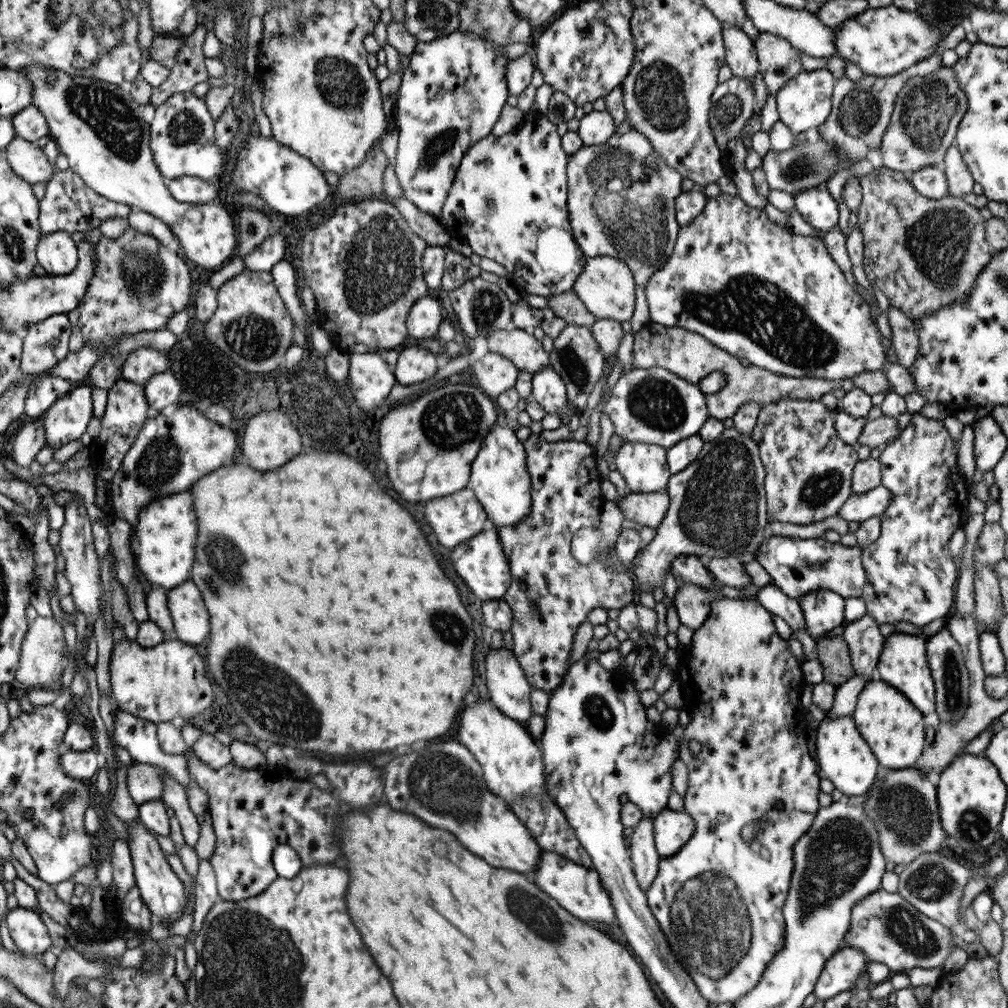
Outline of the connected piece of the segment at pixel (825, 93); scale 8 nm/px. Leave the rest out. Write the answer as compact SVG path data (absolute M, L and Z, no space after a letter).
M815 69L797 73L789 79L774 94L775 103L777 104L777 114L779 121L791 130L791 134L797 135L805 133L809 128L817 128L823 123L831 110L831 95L835 81L827 69Z

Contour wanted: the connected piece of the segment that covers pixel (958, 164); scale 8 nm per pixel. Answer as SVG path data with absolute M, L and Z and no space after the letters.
M954 145L945 150L942 161L941 167L945 174L945 181L947 181L948 194L962 198L971 192L974 181L959 150Z

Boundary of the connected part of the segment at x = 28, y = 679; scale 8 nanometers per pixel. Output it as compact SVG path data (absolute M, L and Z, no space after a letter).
M35 616L33 620L29 620L27 624L27 632L21 642L21 652L19 652L19 664L14 672L14 678L17 682L24 684L28 689L40 688L43 690L59 689L59 685L53 684L57 682L57 678L61 677L66 659L63 657L64 640L62 629L51 618L43 618L43 616Z

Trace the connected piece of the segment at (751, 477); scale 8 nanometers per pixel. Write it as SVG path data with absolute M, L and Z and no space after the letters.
M730 427L723 429L718 438L704 441L694 461L668 478L667 512L656 526L653 539L642 550L637 567L629 568L635 591L655 591L677 555L697 555L707 560L736 556L744 563L755 558L759 544L768 534L764 474L756 442L749 434L739 434Z

